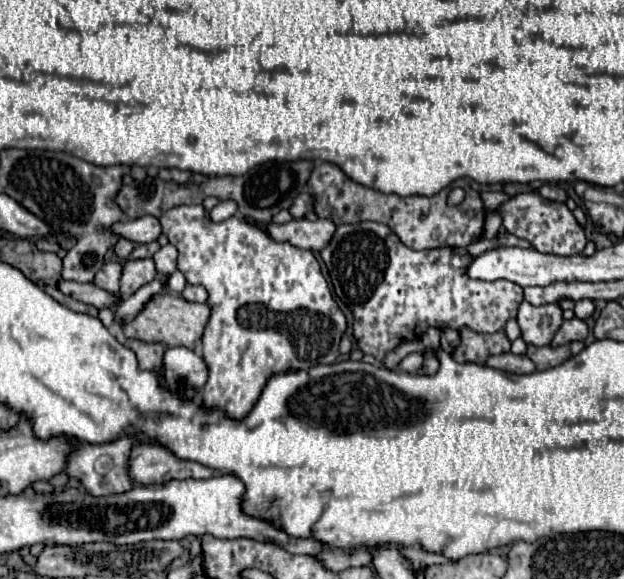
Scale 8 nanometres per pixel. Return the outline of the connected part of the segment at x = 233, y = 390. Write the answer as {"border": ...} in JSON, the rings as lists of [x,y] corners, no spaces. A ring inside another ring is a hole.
{"border":[[[175,206],[161,216],[163,234],[179,250],[179,270],[189,284],[203,286],[209,292],[211,308],[201,344],[203,358],[209,366],[209,380],[203,386],[203,404],[223,408],[229,416],[245,416],[257,402],[269,376],[291,368],[313,368],[333,364],[339,358],[339,342],[347,330],[347,318],[337,306],[321,264],[311,250],[299,250],[289,242],[275,242],[267,230],[233,216],[225,222],[211,222],[203,206]]]}

